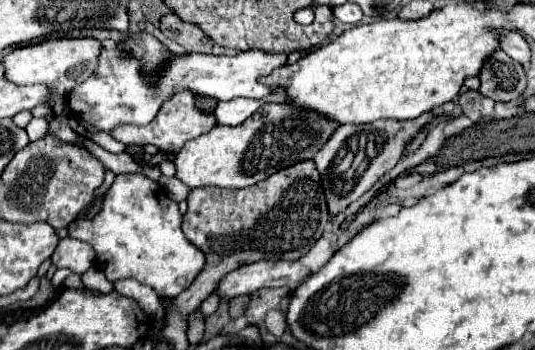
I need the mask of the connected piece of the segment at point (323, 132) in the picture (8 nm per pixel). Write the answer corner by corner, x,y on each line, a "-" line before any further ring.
264,104
244,124
214,126
214,130
186,142
174,158
176,178
188,188
246,188
300,160
314,158
336,126
310,110
296,110
290,104

